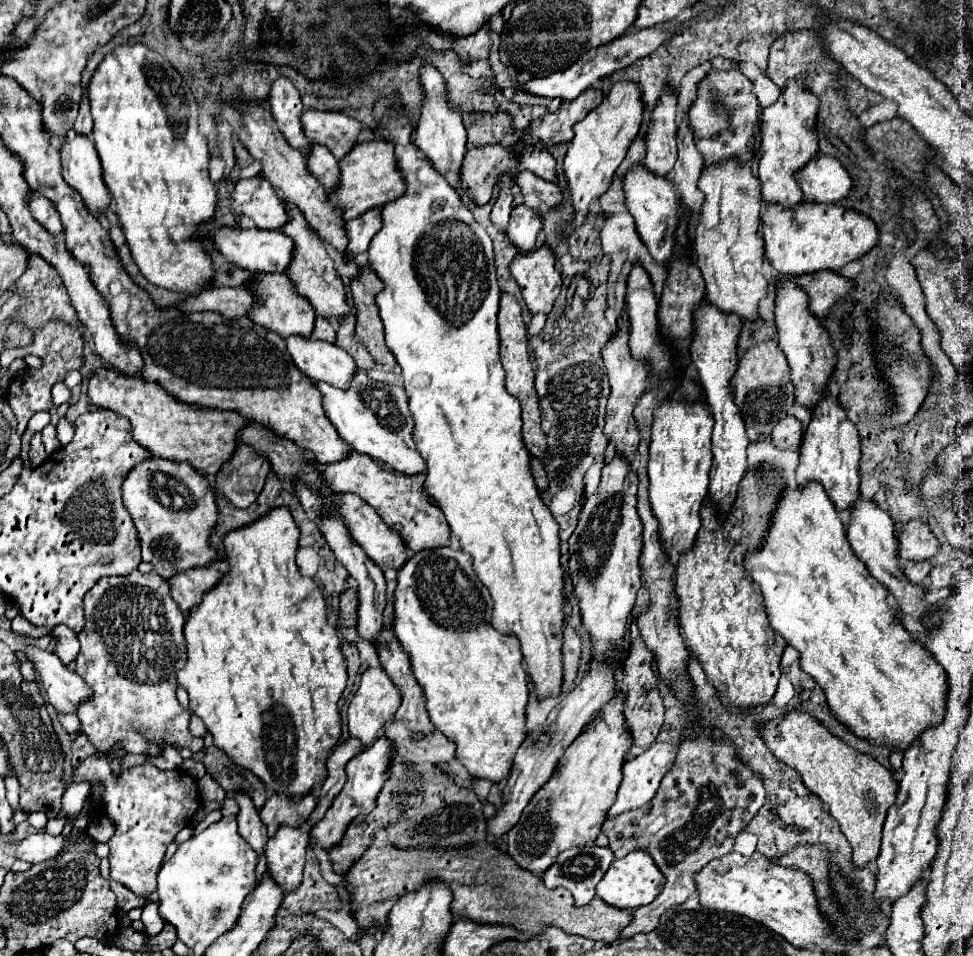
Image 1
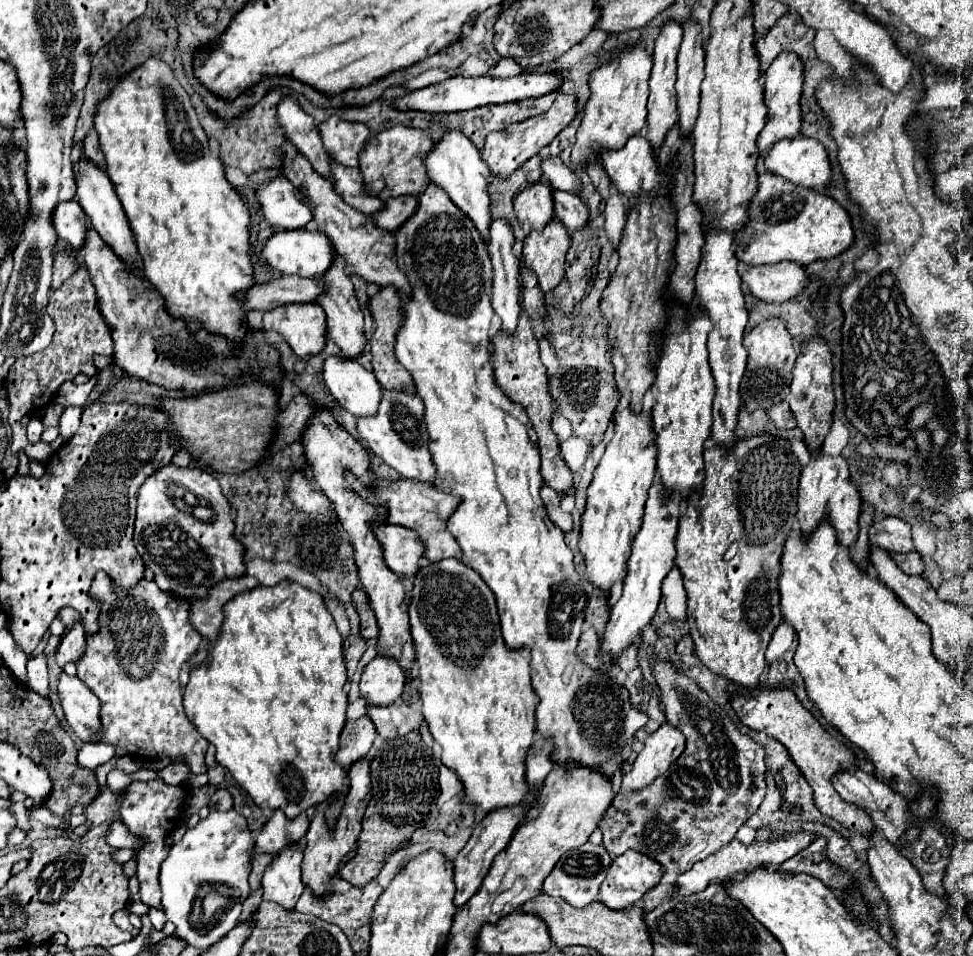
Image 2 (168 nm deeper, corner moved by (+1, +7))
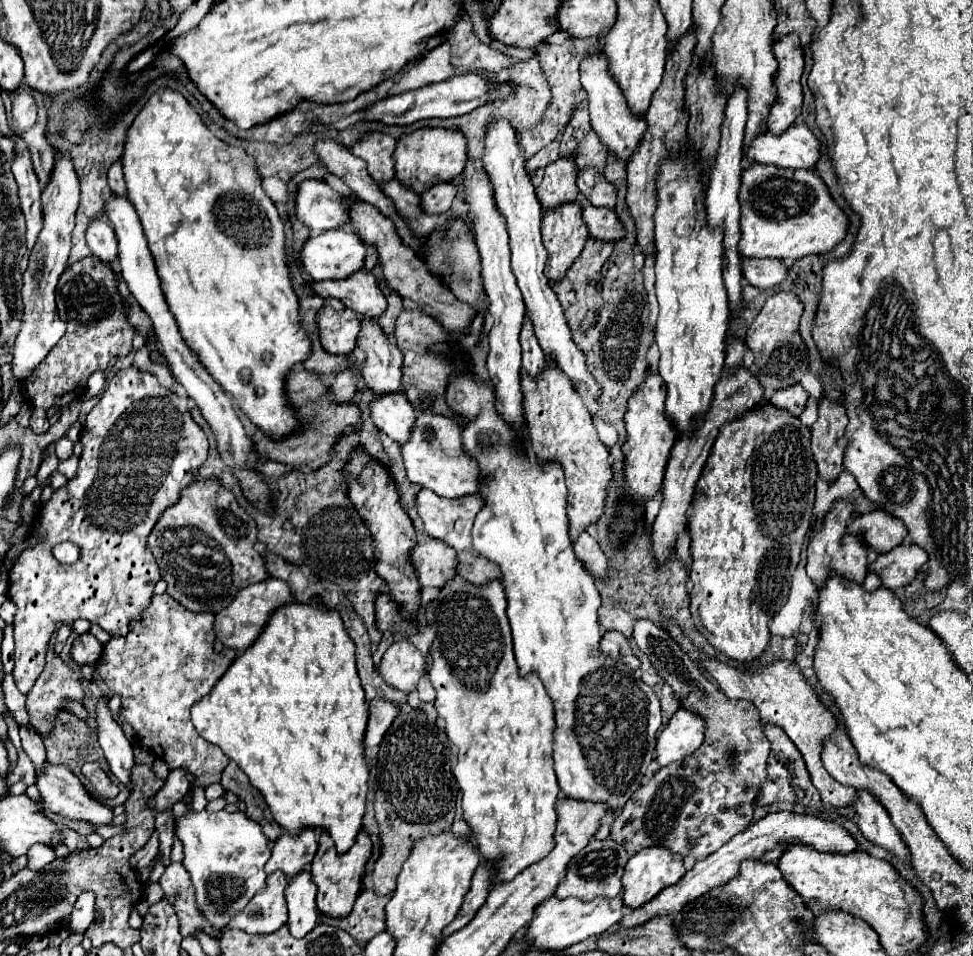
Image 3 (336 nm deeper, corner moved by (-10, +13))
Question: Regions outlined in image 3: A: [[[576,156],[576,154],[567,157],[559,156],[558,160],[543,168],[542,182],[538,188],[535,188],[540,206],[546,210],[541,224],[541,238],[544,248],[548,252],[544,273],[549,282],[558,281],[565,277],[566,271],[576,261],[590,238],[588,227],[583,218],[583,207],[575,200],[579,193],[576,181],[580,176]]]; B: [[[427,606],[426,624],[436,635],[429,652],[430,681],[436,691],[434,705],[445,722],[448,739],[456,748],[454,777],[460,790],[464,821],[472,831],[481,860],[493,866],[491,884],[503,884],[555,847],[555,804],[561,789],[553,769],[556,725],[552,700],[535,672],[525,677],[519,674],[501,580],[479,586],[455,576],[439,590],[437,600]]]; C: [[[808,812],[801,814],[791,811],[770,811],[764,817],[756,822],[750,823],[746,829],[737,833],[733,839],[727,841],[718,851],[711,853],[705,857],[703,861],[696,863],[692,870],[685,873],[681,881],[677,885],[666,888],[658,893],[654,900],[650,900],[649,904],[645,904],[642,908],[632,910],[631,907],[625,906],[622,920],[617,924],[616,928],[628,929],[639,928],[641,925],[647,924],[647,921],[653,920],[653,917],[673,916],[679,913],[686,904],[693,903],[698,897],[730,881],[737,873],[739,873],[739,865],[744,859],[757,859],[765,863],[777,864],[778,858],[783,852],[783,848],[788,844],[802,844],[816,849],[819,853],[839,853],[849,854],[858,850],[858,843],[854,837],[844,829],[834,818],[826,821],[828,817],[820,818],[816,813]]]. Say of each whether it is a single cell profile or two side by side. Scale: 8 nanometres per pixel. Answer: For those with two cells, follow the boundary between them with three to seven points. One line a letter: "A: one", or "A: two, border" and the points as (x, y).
A: two, border (575, 200), (564, 202), (546, 210)
B: one
C: one

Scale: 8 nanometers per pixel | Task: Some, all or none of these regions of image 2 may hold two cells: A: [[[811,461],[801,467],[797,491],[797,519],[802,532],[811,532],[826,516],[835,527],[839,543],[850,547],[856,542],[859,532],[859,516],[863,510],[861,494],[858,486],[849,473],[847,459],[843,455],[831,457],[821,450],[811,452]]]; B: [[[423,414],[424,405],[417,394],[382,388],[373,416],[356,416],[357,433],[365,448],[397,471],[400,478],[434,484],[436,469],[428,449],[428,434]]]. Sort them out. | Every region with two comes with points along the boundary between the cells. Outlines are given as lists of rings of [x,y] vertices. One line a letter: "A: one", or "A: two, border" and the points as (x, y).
A: one
B: one

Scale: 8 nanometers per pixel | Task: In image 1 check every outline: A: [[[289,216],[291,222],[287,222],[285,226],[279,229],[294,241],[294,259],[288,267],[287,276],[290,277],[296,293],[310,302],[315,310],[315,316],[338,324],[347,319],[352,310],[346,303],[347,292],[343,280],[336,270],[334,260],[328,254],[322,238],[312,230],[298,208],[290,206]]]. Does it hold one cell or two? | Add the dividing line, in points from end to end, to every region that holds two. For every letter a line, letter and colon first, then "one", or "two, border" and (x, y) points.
A: one

